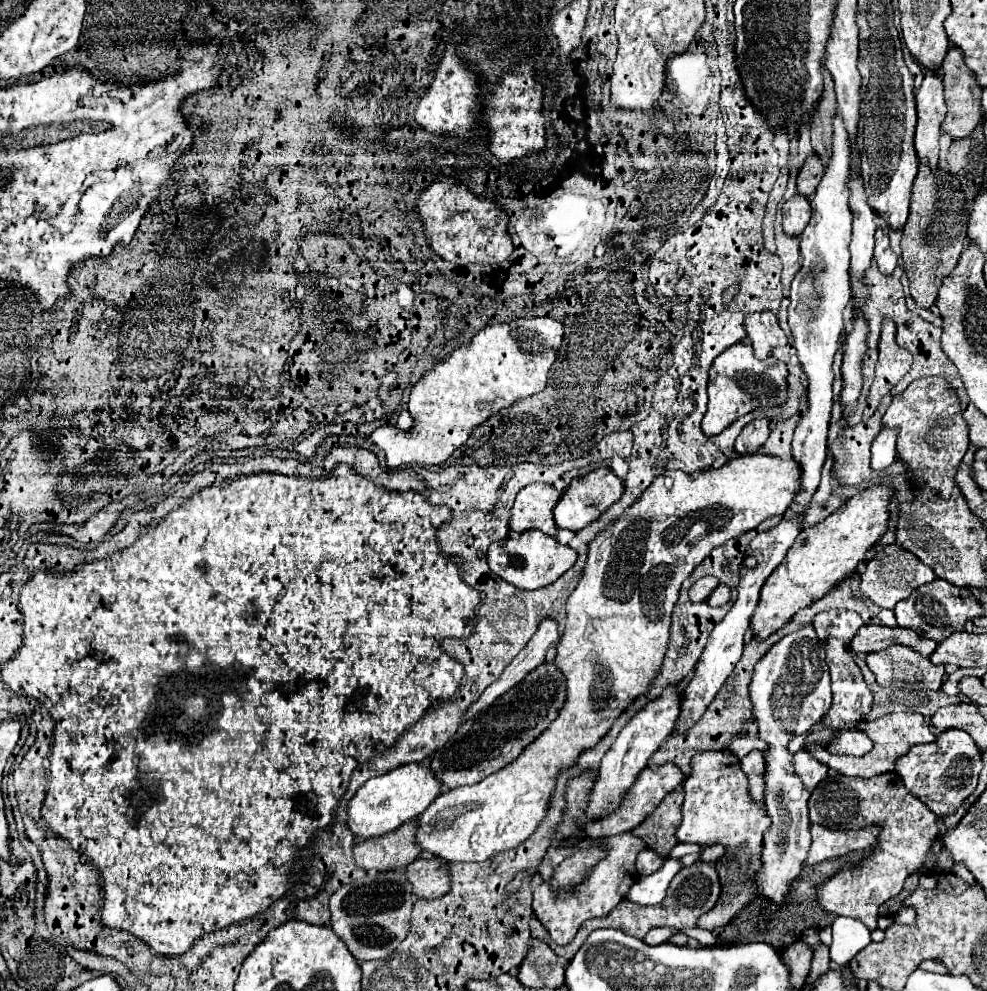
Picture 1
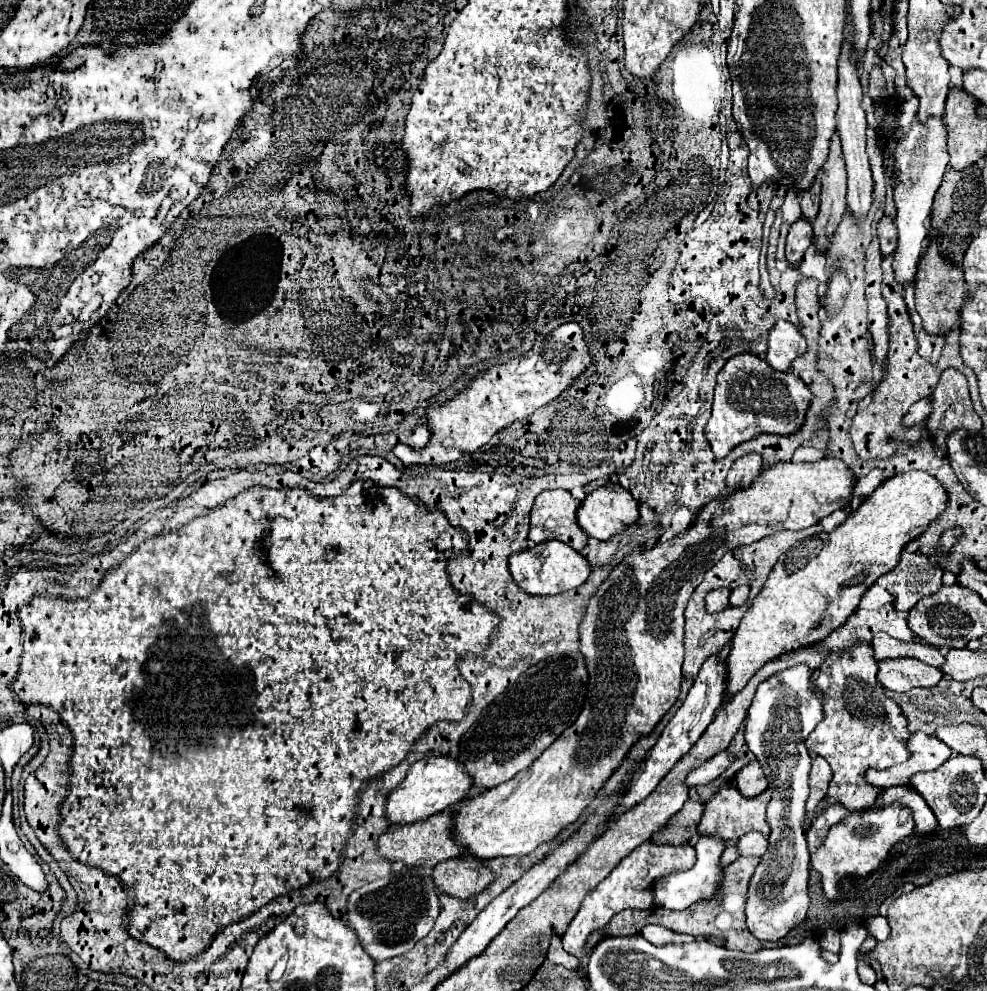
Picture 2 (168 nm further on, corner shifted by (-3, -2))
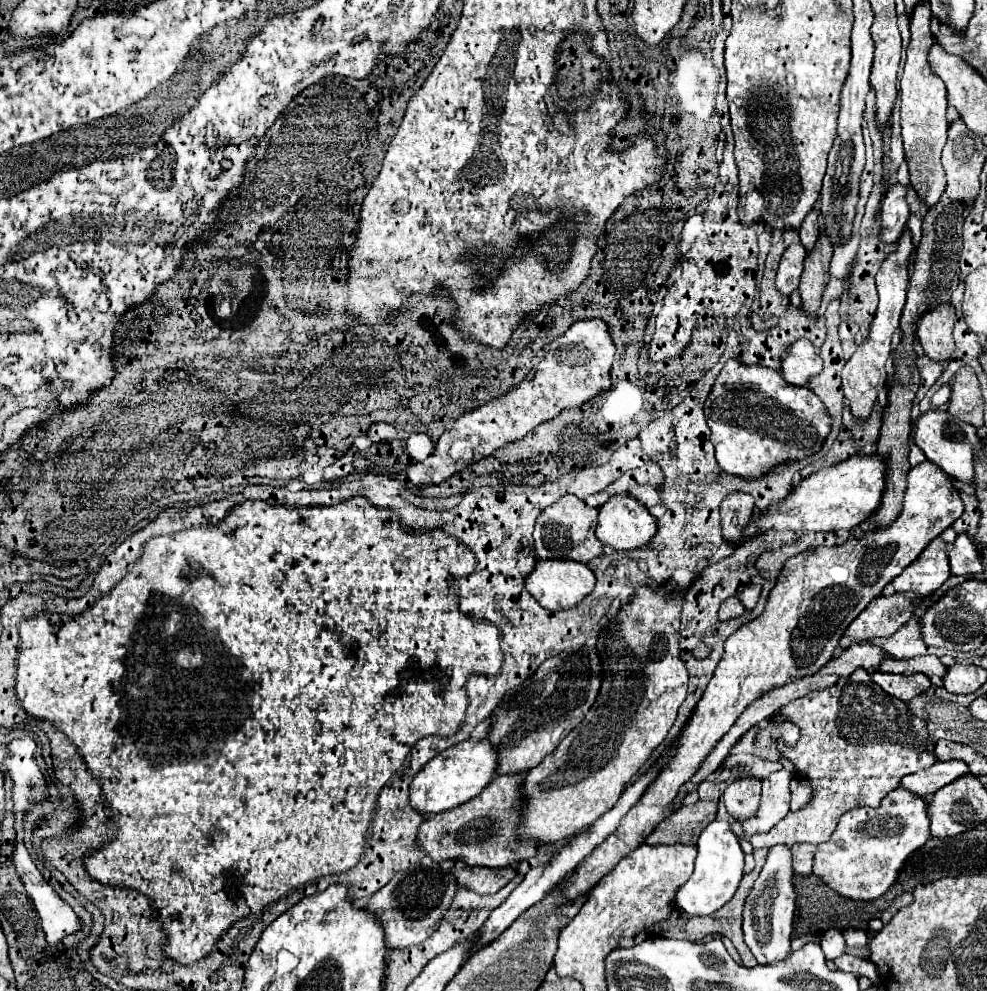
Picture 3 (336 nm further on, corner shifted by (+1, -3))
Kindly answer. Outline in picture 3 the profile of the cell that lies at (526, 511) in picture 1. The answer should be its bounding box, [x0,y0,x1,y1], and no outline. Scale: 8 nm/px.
[534,495,602,563]

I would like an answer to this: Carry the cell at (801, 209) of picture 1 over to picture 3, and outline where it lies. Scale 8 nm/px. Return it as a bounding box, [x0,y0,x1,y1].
[776,243,806,295]

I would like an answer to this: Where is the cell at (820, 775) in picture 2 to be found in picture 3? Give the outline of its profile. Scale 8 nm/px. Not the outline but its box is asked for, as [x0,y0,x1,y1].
[790,777,812,811]

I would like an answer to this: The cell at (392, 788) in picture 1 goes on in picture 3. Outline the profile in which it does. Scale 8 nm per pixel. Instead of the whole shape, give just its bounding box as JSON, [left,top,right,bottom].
[408,739,498,817]

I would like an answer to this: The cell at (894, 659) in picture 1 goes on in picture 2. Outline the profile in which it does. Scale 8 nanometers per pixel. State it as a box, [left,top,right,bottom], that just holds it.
[878,660,942,692]

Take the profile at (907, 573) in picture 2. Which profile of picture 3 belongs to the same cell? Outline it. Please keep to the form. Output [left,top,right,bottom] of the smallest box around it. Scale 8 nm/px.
[892,539,950,597]

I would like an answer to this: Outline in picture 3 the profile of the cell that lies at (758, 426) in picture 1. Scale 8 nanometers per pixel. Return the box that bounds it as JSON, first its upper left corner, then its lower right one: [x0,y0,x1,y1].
[720,491,754,545]

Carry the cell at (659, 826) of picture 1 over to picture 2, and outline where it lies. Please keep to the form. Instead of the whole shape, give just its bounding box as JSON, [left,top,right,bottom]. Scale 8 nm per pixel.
[652,800,704,844]

